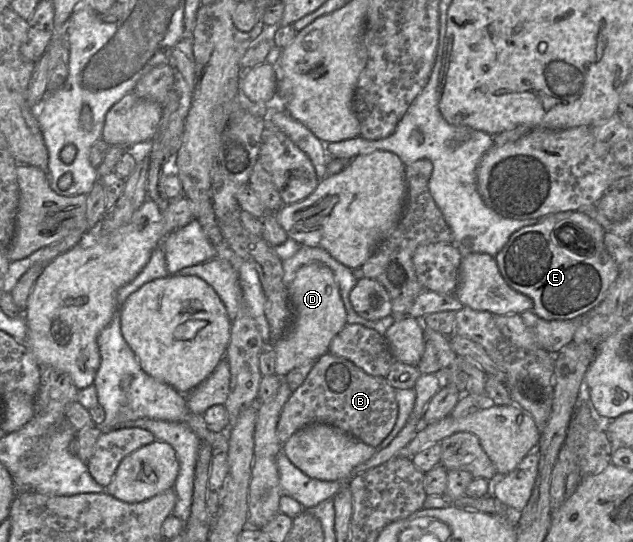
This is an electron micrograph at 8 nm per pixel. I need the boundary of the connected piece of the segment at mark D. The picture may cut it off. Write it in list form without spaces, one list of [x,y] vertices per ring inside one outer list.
[[[316,261],[301,266],[288,287],[288,296],[293,312],[293,320],[285,335],[273,345],[276,359],[275,374],[279,377],[284,377],[292,369],[310,361],[317,361],[317,359],[328,352],[329,345],[334,336],[347,324],[346,309],[339,287],[334,279],[333,271],[322,262]]]

